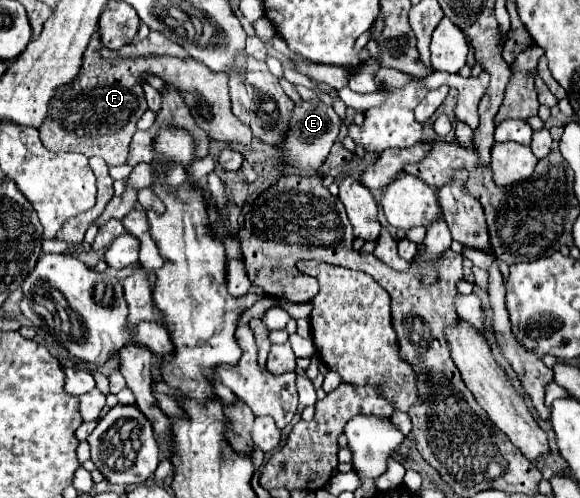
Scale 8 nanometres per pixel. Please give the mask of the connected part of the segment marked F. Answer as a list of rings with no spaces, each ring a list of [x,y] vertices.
[[[93,38],[85,50],[85,62],[71,86],[57,90],[49,106],[49,116],[39,128],[41,142],[51,152],[79,152],[87,158],[99,156],[107,166],[121,166],[127,160],[129,142],[137,132],[137,120],[145,114],[147,102],[143,94],[143,82],[149,76],[167,78],[175,82],[181,98],[187,102],[191,116],[197,126],[203,128],[209,138],[221,142],[241,142],[249,144],[253,134],[241,124],[231,112],[227,74],[215,74],[207,66],[191,58],[177,58],[165,54],[145,54],[145,56],[119,56],[103,58],[101,40]]]

